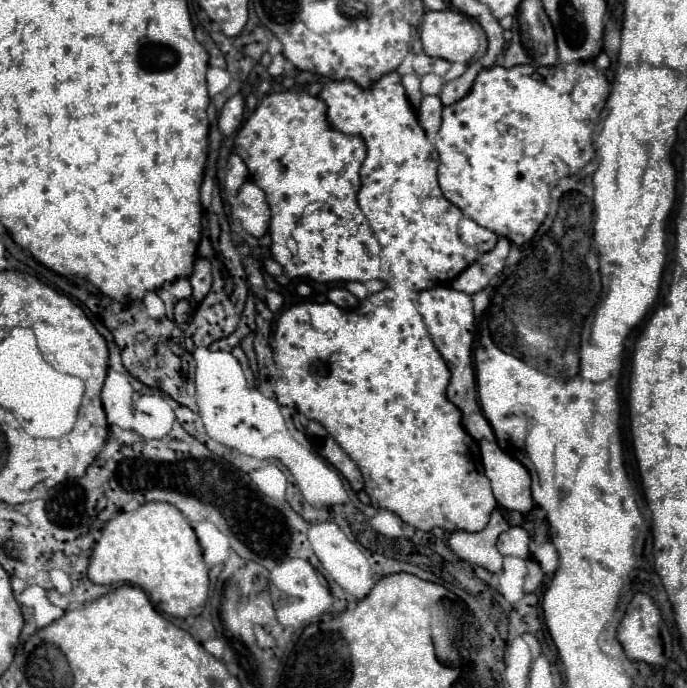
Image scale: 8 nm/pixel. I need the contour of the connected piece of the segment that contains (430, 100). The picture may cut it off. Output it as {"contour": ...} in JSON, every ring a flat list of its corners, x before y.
{"contour":[[426,95,420,105,420,125,422,129,434,133,434,129,440,129,442,123,442,101,436,95]]}

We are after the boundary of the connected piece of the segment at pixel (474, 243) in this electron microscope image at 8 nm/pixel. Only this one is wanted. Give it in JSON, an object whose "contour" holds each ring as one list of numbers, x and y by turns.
{"contour":[[462,217,460,221,460,237,466,245,474,247,478,253,486,253,490,249,494,249,498,235,486,227,480,227,476,221,472,221,470,217]]}

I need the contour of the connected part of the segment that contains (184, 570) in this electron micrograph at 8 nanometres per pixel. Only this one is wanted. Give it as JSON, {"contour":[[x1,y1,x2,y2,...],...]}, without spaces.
{"contour":[[144,503,134,511,122,511,114,519,106,523,102,529,102,537,98,539,90,567,90,581,98,585,114,585,114,583,130,583,144,589,154,603,154,607,172,617,188,617,200,615,208,597,208,567,202,559,202,549,198,545,198,537,186,517,170,503]]}

